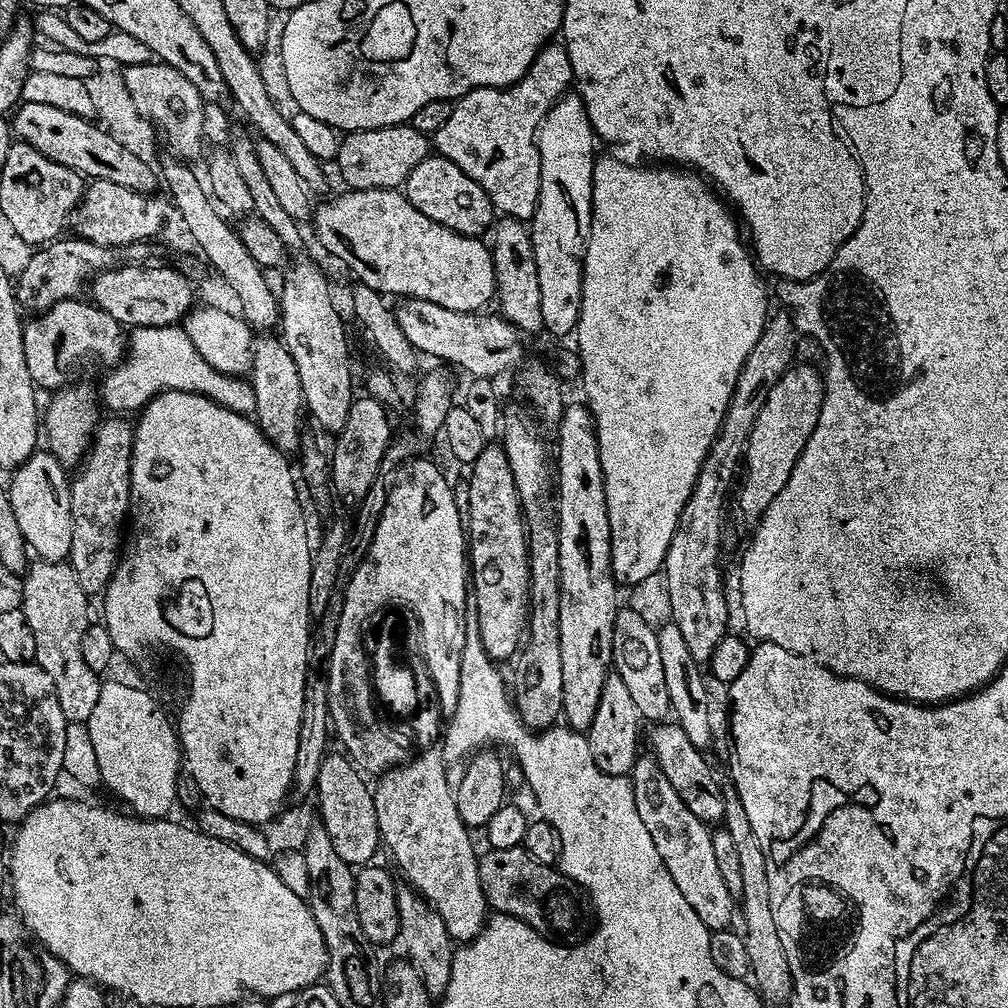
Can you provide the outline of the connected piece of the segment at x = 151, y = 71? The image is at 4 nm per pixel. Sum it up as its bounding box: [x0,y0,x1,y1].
[121,62,206,162]

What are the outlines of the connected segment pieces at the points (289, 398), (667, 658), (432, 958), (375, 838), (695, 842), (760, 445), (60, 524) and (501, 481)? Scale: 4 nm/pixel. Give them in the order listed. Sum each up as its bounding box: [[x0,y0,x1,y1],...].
[[250,334,303,453],[655,622,712,750],[396,886,454,997],[317,754,380,866],[630,754,734,930],[740,363,824,522],[7,450,73,563],[466,443,529,662]]

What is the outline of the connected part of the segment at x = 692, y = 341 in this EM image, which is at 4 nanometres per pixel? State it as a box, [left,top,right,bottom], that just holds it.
[574,154,769,586]

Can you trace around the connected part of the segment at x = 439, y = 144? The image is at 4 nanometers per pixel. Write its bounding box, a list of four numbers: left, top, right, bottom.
[432,42,572,221]

